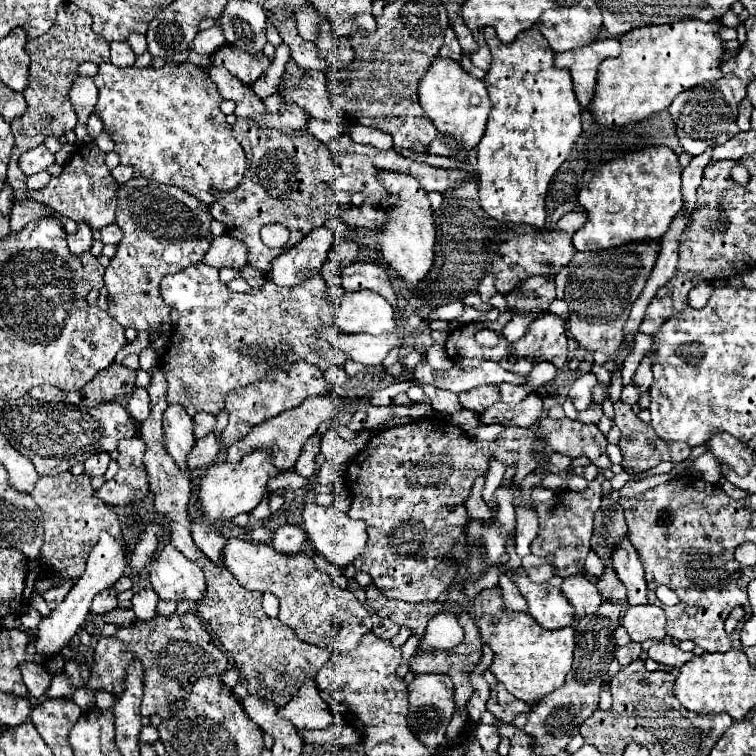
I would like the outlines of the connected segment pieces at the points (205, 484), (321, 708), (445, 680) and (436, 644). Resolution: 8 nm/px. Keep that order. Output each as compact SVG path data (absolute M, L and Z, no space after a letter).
M257 448L241 458L237 464L217 464L211 466L205 476L201 478L201 488L199 488L199 502L203 506L203 512L207 518L213 520L231 520L237 514L249 514L267 494L267 484L269 478L281 474L281 470L273 464L273 452L269 448Z
M305 680L299 688L299 692L289 700L289 704L283 710L283 716L291 718L295 722L297 730L307 728L327 728L333 722L333 716L323 704L323 698L317 692L317 684L313 680Z
M419 674L409 686L409 728L431 750L445 744L445 728L455 712L453 682L447 674Z
M449 608L445 612L437 612L429 620L425 634L419 638L417 654L453 650L461 642L463 642L463 628L459 624L459 614Z

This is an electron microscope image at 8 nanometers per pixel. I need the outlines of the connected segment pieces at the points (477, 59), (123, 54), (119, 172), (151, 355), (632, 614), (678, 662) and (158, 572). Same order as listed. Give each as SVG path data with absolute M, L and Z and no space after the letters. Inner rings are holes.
M479 34L479 40L477 40L477 42L479 42L479 48L477 48L477 52L471 54L471 62L473 62L477 68L481 68L483 72L487 72L489 66L491 66L491 52L489 52L489 46L487 46L483 34Z
M113 42L111 44L111 64L115 66L133 66L135 54L127 42Z
M119 164L117 168L113 168L113 170L111 170L111 174L115 176L117 184L125 184L127 180L131 180L131 178L133 178L133 168L131 168L131 166L125 166L125 164Z
M151 346L145 348L145 350L139 354L139 358L141 358L141 368L143 368L143 370L151 370L151 368L155 368L155 366L159 364L157 352L155 352Z
M627 606L621 624L633 642L665 638L665 612L659 606Z
M655 642L649 650L647 650L649 658L659 662L659 664L667 664L667 666L675 666L681 668L685 662L689 662L693 658L693 652L683 652L679 646L675 644L665 644L665 642Z
M173 544L163 548L147 564L153 590L163 600L201 600L205 596L205 578L201 568L185 558Z

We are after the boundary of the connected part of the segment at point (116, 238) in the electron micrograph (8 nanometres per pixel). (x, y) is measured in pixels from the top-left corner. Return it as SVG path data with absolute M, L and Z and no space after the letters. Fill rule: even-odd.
M109 224L109 226L105 226L105 228L101 230L101 242L103 242L103 244L113 244L113 246L117 246L117 244L121 242L121 238L123 238L123 232L119 230L117 224Z

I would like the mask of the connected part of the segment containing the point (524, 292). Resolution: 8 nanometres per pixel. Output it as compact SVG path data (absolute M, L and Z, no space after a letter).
M553 276L525 278L509 294L505 294L505 300L509 304L509 312L513 318L503 328L503 336L509 342L513 342L527 332L529 324L535 318L549 312L549 306L555 300L555 278Z

